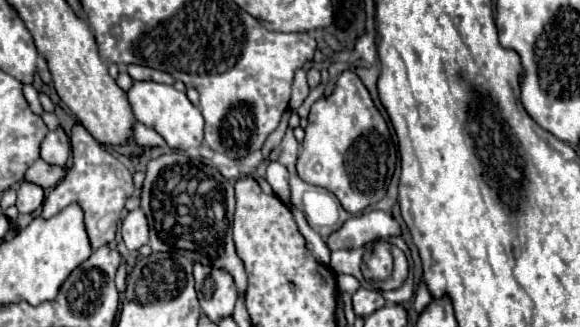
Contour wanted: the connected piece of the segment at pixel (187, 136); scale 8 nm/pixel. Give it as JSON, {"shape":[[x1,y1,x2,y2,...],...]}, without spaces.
{"shape":[[135,81,127,91,129,103,133,107,135,119,151,129,155,129,171,149,189,149,199,147,203,141,203,115,201,111,187,99,185,93,177,91,173,85,161,85,151,81]]}

